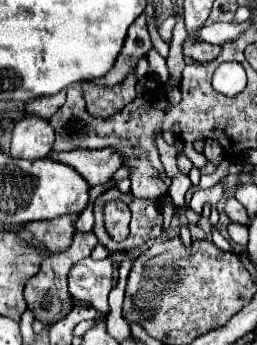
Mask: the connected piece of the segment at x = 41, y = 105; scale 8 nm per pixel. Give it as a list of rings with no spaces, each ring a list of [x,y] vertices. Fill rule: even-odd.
[[[65,90],[55,96],[43,96],[25,104],[25,112],[39,118],[51,118],[65,104]]]

